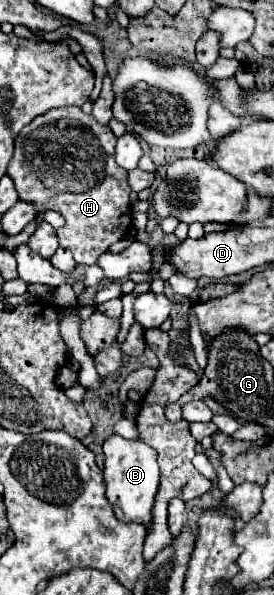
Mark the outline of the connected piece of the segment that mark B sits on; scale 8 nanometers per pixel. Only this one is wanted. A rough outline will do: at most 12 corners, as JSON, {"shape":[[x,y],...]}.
{"shape":[[104,441],[106,497],[124,523],[152,529],[156,451]]}

